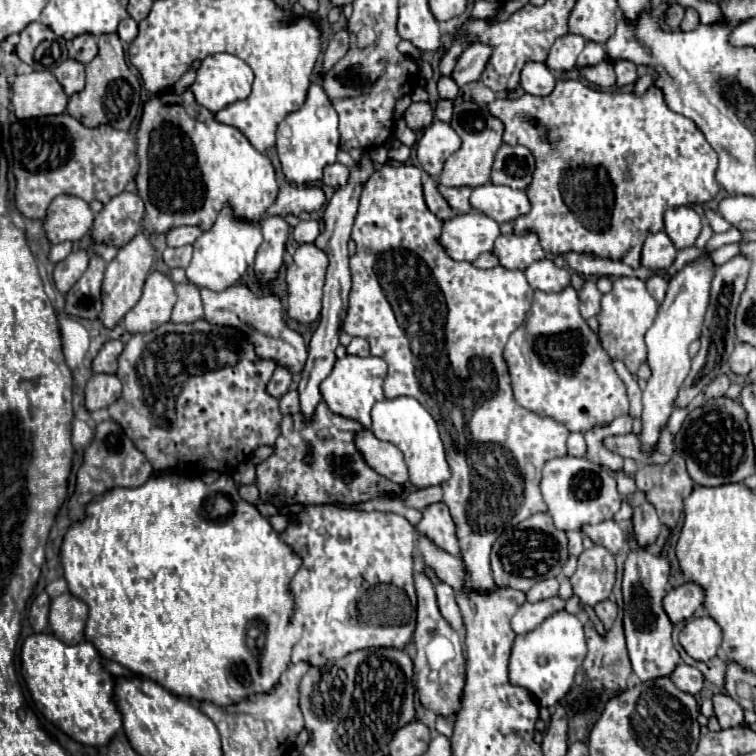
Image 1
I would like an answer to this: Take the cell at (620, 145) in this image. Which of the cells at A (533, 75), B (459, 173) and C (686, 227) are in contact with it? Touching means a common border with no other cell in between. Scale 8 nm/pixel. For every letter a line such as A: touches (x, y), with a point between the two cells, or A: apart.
A: touches (543, 96)
B: touches (501, 122)
C: touches (670, 208)

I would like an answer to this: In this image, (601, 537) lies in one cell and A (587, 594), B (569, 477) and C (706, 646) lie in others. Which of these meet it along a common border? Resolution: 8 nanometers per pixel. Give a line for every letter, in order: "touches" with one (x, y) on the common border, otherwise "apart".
A: touches (606, 549)
B: touches (595, 523)
C: apart

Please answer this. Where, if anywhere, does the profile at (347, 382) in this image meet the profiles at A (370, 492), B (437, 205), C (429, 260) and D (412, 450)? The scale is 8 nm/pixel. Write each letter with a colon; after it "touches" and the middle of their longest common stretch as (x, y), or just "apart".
A: touches (341, 414)
B: apart
C: touches (386, 372)
D: touches (370, 412)

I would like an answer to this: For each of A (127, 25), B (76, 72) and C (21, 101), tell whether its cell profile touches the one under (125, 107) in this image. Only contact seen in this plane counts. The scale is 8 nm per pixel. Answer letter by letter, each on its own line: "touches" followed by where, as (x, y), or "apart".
A: touches (120, 38)
B: touches (84, 82)
C: touches (67, 103)

